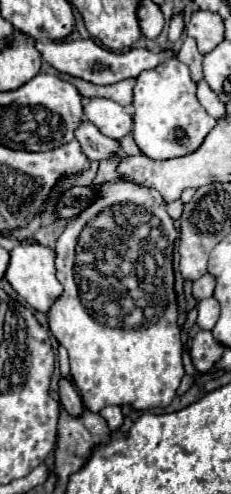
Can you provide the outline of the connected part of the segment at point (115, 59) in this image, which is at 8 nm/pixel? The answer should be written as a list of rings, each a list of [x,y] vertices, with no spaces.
[[[79,39],[79,41],[63,41],[63,43],[53,43],[53,41],[37,41],[37,49],[49,65],[53,65],[59,73],[69,73],[73,77],[97,83],[97,85],[109,85],[117,83],[129,77],[137,77],[145,69],[153,69],[161,61],[169,59],[169,51],[157,51],[151,53],[149,49],[129,49],[127,53],[117,53],[117,51],[107,51],[99,47],[93,39]]]

